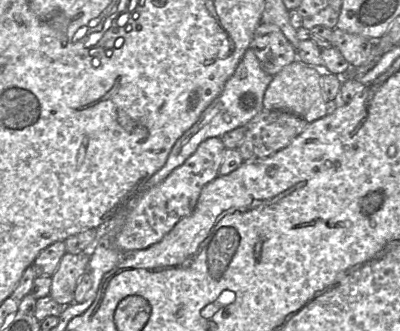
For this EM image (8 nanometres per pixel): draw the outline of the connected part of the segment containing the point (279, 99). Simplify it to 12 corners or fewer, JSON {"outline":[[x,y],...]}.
{"outline":[[297,59],[267,87],[263,110],[307,123],[330,111],[321,68]]}

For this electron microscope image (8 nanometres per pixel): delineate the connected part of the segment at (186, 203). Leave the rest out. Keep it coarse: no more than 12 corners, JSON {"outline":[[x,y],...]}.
{"outline":[[208,138],[126,208],[113,245],[159,242],[192,214],[225,149]]}

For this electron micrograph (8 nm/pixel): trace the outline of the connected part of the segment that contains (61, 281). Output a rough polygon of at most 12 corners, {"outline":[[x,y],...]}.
{"outline":[[87,252],[65,253],[51,276],[49,295],[74,302],[78,281],[89,272]]}

